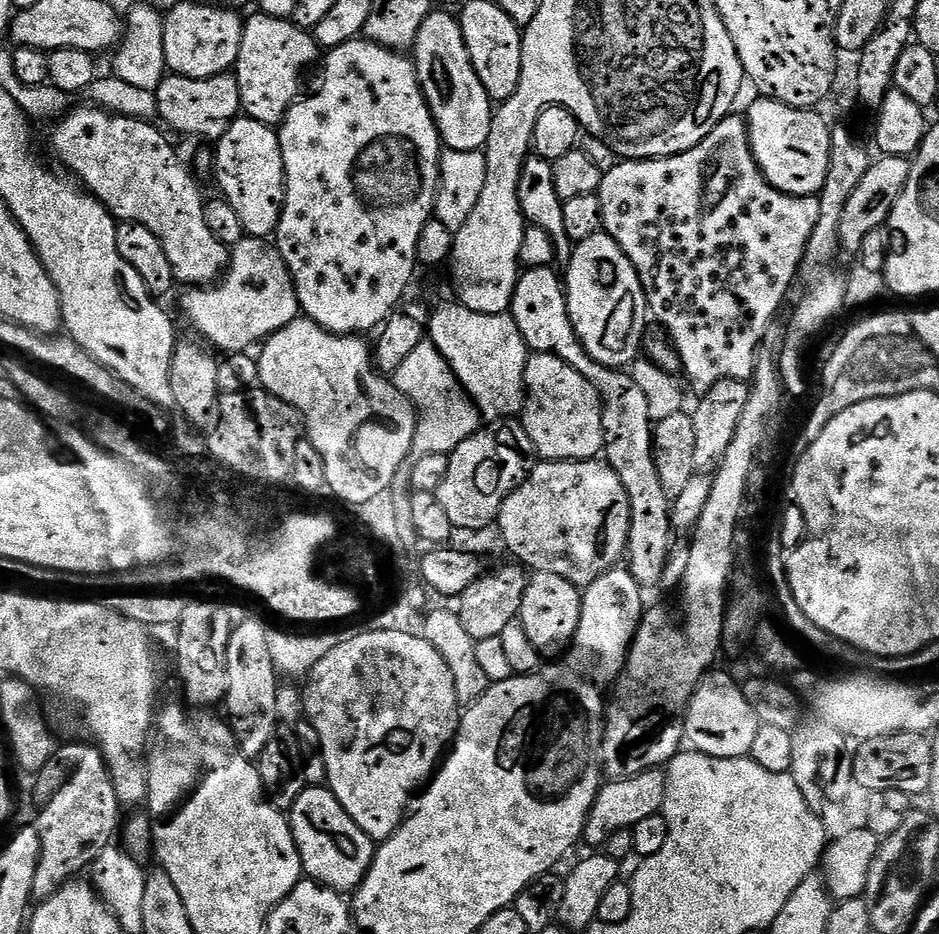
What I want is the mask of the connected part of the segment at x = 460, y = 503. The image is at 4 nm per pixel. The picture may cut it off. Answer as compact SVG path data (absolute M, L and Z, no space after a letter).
M505 418L495 424L485 424L473 436L466 438L448 456L446 478L442 478L442 486L436 494L437 502L446 510L453 529L465 528L468 532L476 532L479 528L488 528L497 523L500 507L504 500L520 483L528 479L529 474L538 463L536 447L530 442L530 434L526 434L523 423L516 418Z

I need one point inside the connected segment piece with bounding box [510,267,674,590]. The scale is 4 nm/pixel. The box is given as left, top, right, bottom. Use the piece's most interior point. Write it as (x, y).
(540, 305)

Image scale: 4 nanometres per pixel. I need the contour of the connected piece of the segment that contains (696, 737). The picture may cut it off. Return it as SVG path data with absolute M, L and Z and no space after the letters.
M709 671L690 698L688 709L684 711L684 739L695 751L714 758L742 760L751 757L754 738L761 726L760 719L754 714L754 706L750 706L741 681L736 681L728 672L716 671Z

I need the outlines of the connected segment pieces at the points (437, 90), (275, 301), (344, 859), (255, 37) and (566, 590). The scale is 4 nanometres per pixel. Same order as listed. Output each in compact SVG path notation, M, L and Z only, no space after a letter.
M433 10L426 22L422 22L422 30L418 30L415 52L414 63L420 89L424 91L441 141L454 152L481 151L490 134L494 102L486 94L470 62L459 19L453 13L451 16L448 12Z
M245 238L231 249L228 267L223 276L211 286L196 286L184 296L184 316L192 323L192 328L200 336L209 340L213 349L221 348L221 353L248 352L251 344L261 342L282 330L292 320L301 315L300 303L292 285L292 276L288 272L282 254L275 243L264 238Z
M308 786L294 802L290 810L290 823L292 837L296 843L296 849L300 855L300 867L303 875L309 880L315 880L317 884L323 884L326 888L332 888L341 894L355 893L360 887L364 876L372 865L374 855L374 841L370 839L361 828L356 825L354 818L346 814L346 810L338 802L338 798L327 786Z
M255 15L244 20L244 33L234 65L240 107L243 115L252 120L279 126L301 95L300 72L306 71L315 62L318 45L311 31L300 28L291 19Z
M533 571L528 578L526 594L522 594L519 619L526 626L530 642L548 658L556 658L571 645L580 625L580 611L584 605L582 592L566 578L549 572Z

